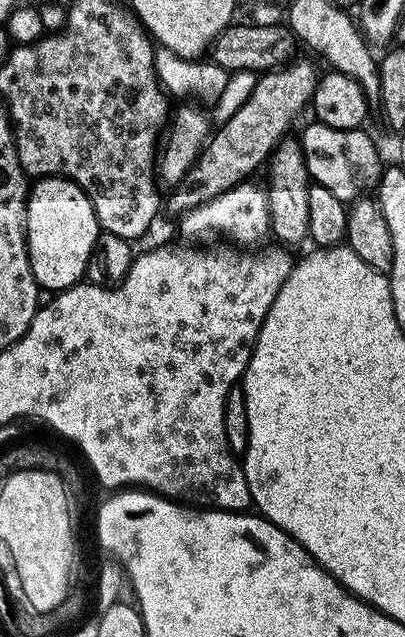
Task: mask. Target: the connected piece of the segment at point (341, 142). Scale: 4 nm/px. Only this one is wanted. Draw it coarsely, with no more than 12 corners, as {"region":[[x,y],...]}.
{"region":[[312,124],[308,175],[351,204],[375,191],[385,163],[359,130]]}

